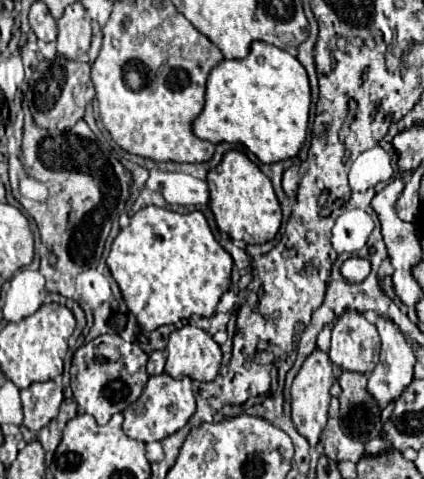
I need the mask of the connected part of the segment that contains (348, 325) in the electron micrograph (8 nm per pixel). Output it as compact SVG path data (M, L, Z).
M347 311L337 319L331 333L329 357L343 371L371 373L379 363L381 341L373 323L361 313Z

